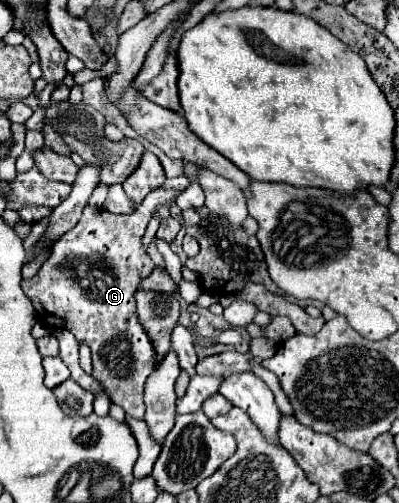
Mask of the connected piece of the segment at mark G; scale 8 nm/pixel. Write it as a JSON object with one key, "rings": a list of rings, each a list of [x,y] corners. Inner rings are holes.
{"rings":[[[177,176],[177,178],[165,180],[165,184],[159,186],[157,190],[149,192],[147,198],[141,202],[141,206],[129,216],[109,214],[107,210],[85,206],[79,224],[53,244],[53,250],[49,252],[41,270],[33,278],[21,282],[25,296],[31,300],[37,316],[45,324],[49,324],[53,328],[71,330],[79,342],[83,342],[91,348],[93,378],[97,378],[97,382],[101,382],[101,386],[105,388],[105,392],[113,404],[121,406],[127,412],[127,416],[133,416],[137,420],[143,420],[143,414],[145,414],[145,404],[143,404],[145,380],[155,370],[155,364],[157,364],[153,344],[149,342],[149,336],[145,334],[143,326],[139,324],[137,312],[135,312],[135,292],[137,292],[141,280],[145,280],[151,274],[151,270],[155,268],[151,258],[143,250],[141,238],[145,236],[145,228],[147,228],[149,218],[155,212],[155,208],[169,200],[175,200],[187,188],[187,184],[191,184],[191,180],[187,176]]]}

